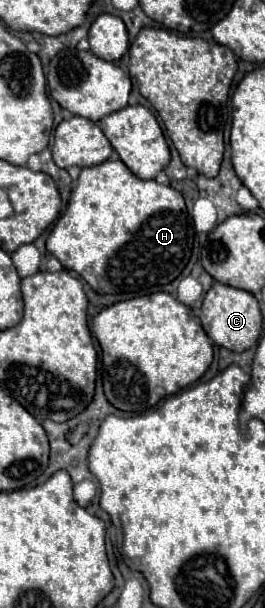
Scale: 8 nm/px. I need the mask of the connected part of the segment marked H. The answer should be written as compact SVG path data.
M104 161L80 171L76 189L56 221L46 241L46 249L66 269L78 273L96 293L146 295L152 291L152 287L162 287L182 273L190 259L192 241L194 229L192 223L188 223L188 211L180 191L172 189L170 185L160 185L154 179L138 179L122 161Z

